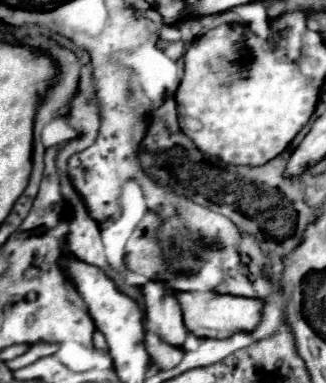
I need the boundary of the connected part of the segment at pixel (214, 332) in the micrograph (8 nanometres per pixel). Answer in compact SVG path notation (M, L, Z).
M175 292L185 328L199 338L227 338L237 330L255 330L261 318L261 302L255 298L221 296L215 292Z

